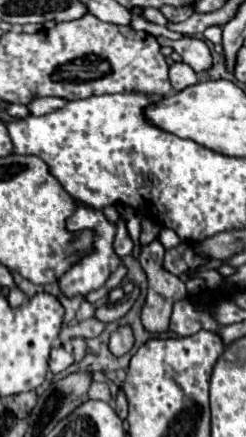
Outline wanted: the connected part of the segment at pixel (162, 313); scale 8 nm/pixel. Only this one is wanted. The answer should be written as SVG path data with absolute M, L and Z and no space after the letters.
M154 239L148 247L142 247L140 265L148 277L148 297L142 307L142 325L150 333L160 333L168 329L172 305L188 295L186 285L162 265L164 245Z

